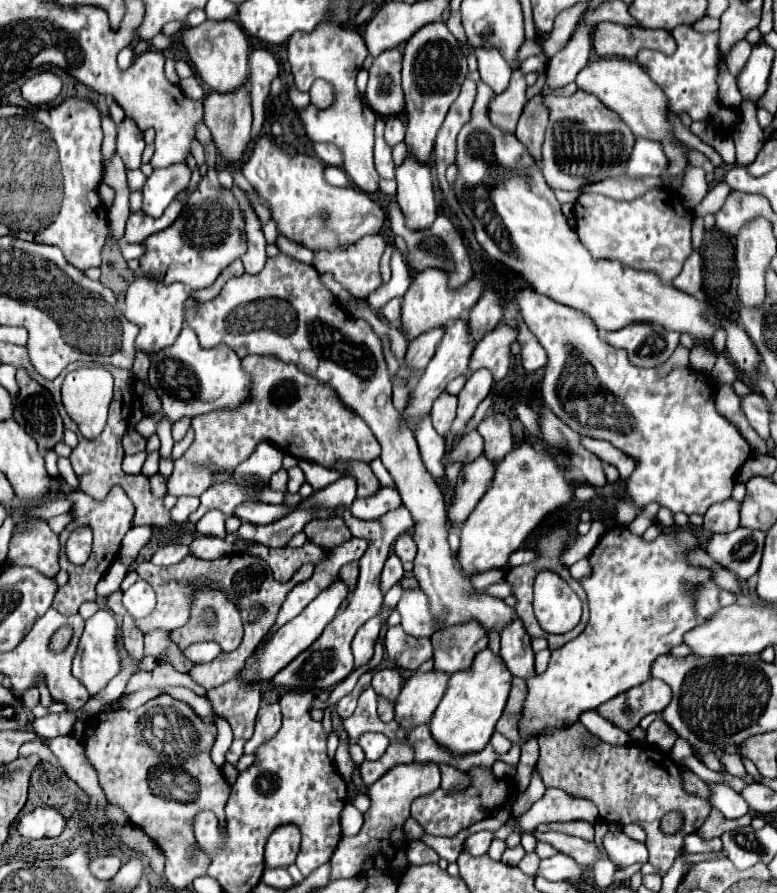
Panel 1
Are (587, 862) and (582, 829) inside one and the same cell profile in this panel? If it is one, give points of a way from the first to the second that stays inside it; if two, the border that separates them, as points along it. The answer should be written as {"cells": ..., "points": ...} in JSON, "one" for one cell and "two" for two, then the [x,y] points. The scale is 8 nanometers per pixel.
{"cells":"two","points":[[538,829],[538,831],[562,832],[571,836],[582,838],[584,841],[587,842],[593,841]]}

